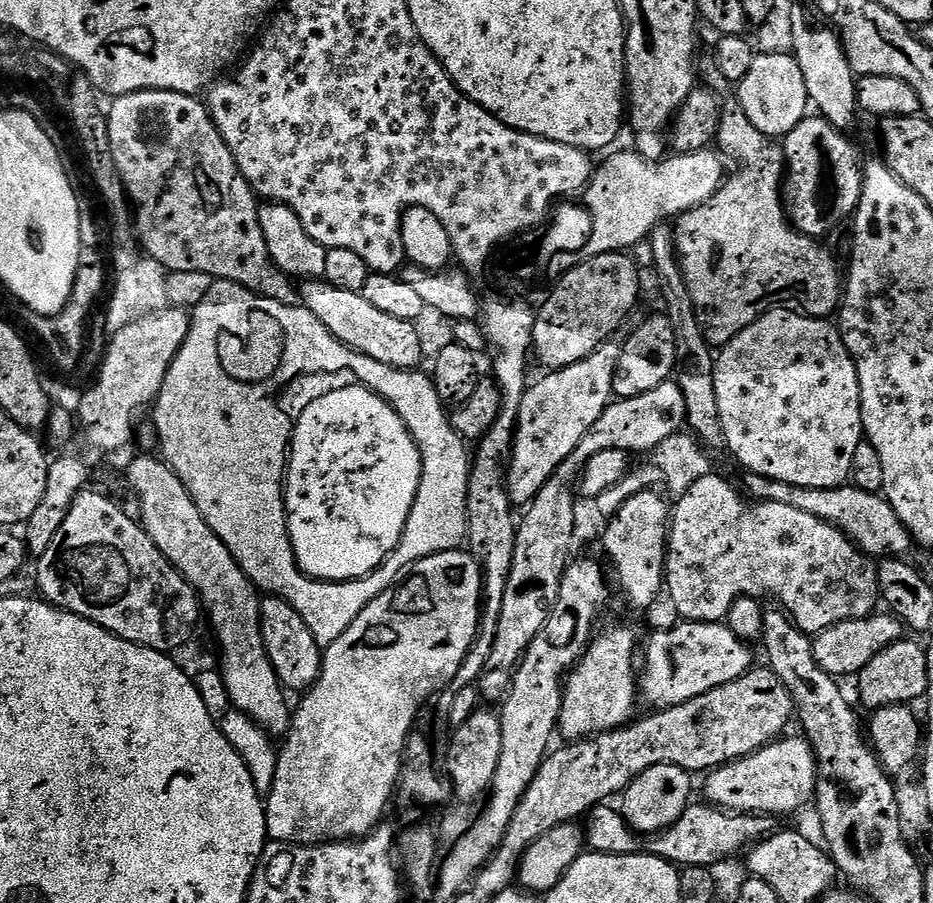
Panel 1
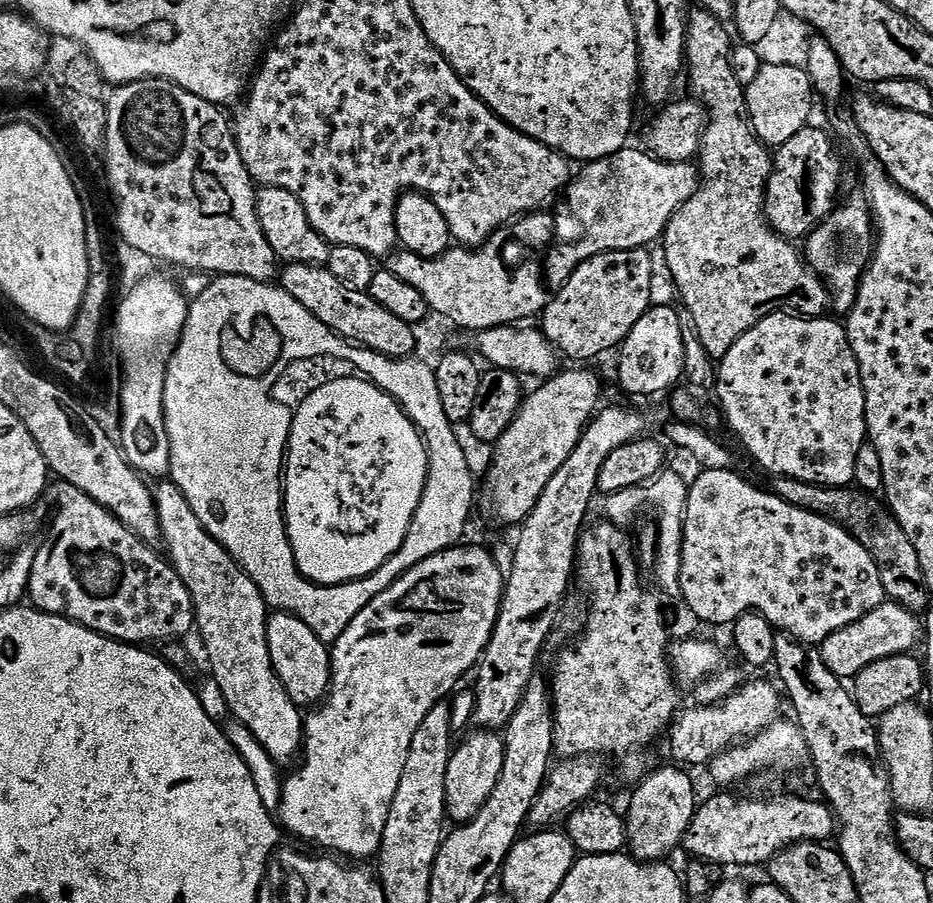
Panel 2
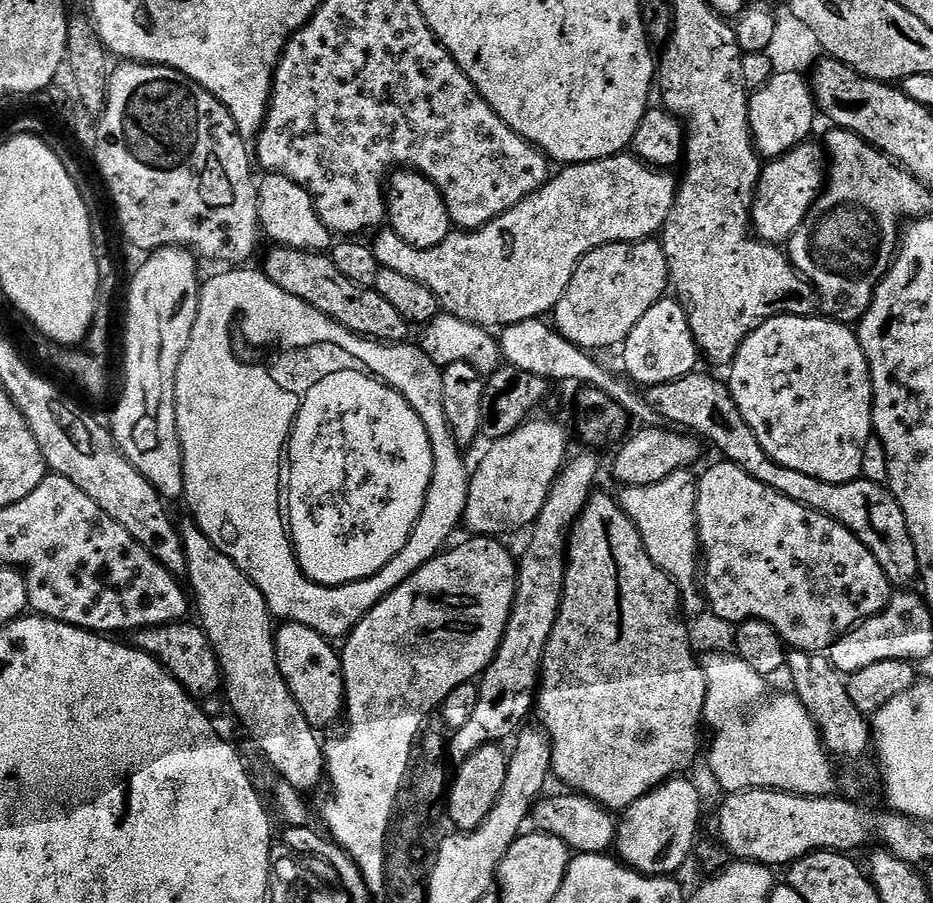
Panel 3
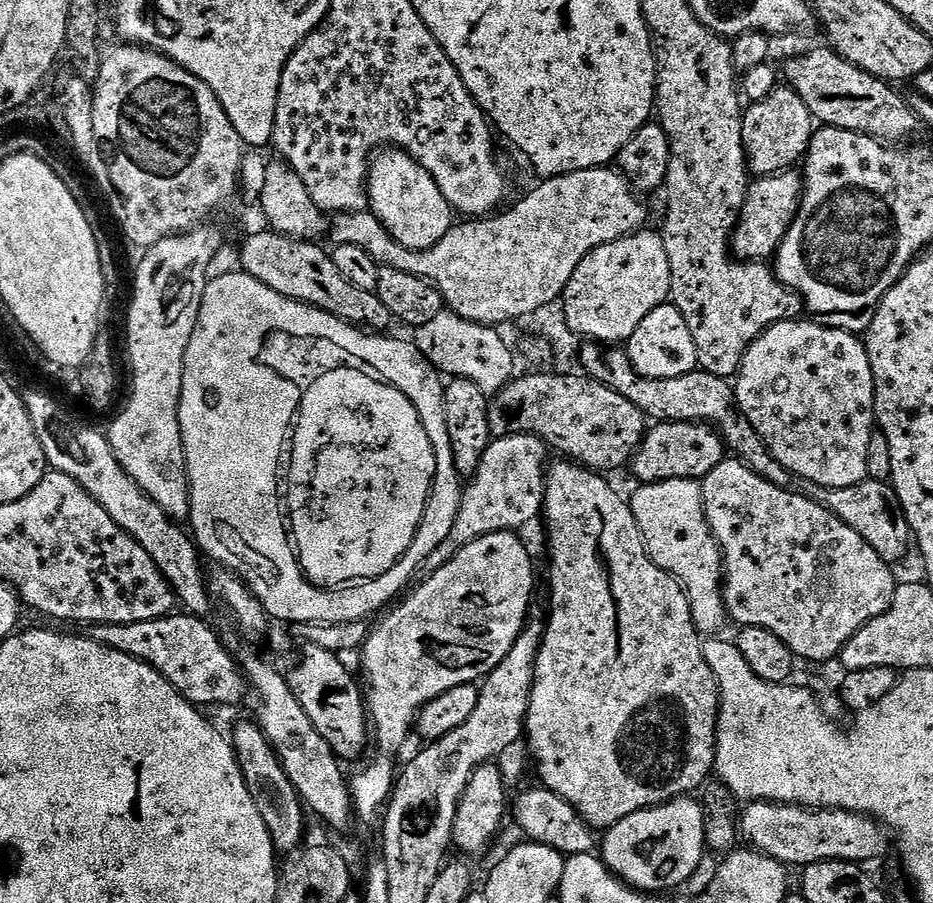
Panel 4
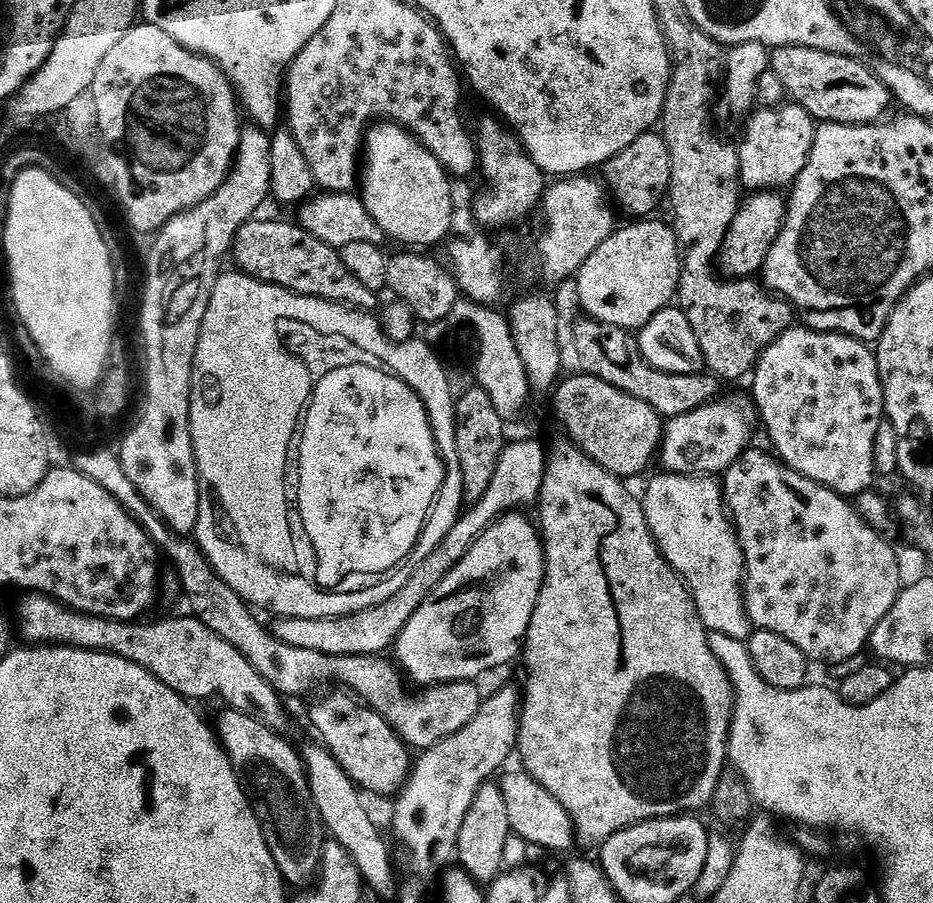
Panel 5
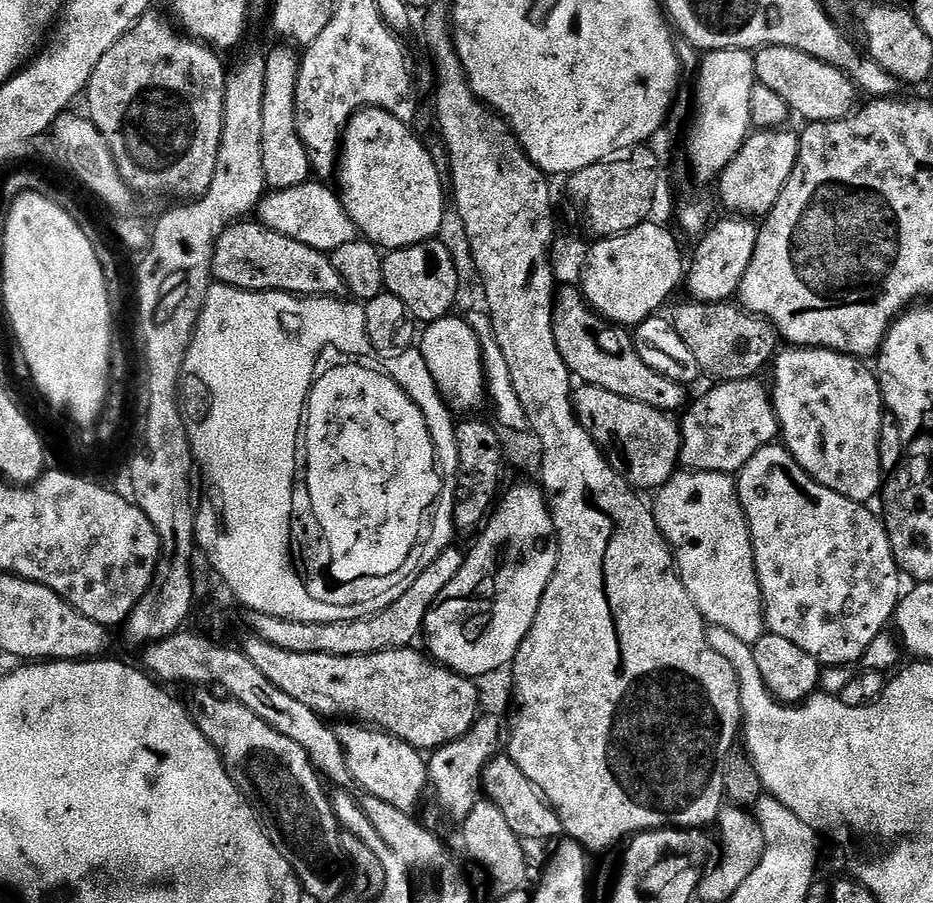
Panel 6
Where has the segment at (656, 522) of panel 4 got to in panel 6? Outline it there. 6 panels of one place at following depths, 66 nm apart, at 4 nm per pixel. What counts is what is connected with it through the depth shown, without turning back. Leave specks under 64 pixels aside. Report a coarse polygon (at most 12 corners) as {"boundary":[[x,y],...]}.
{"boundary":[[677,471],[655,493],[709,625],[766,633],[752,530],[735,479]]}

